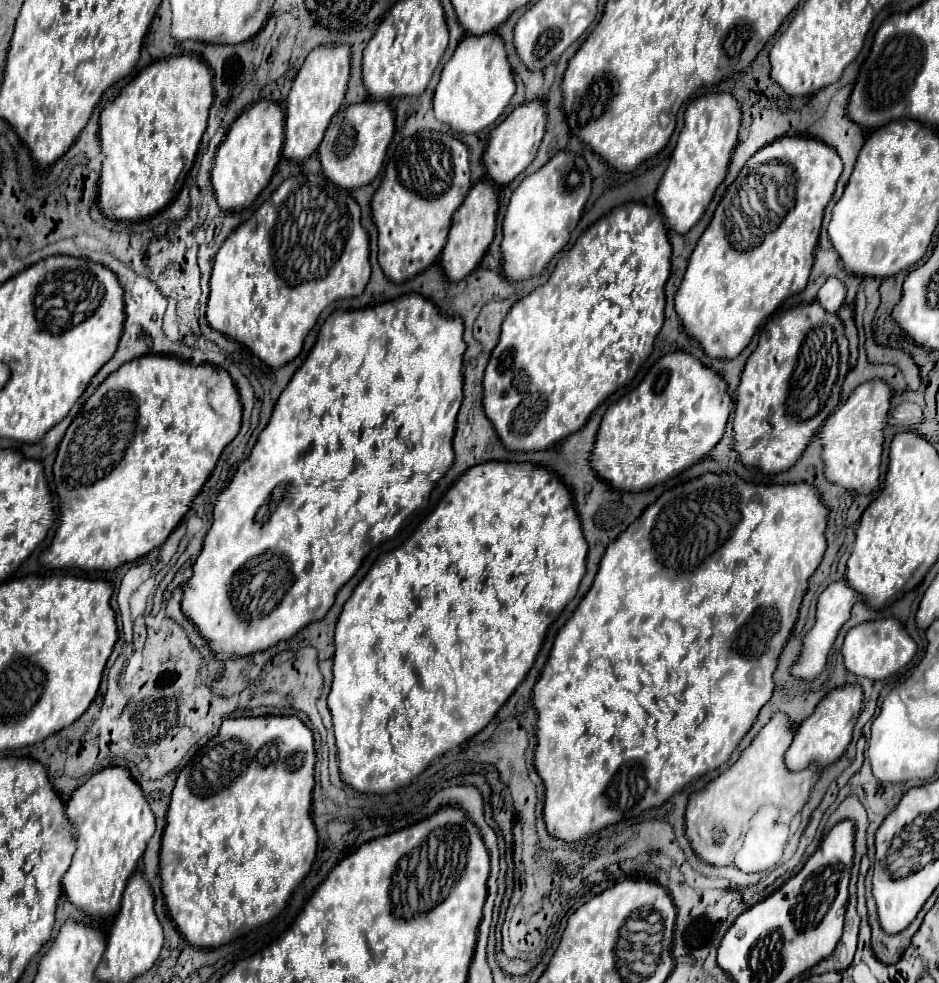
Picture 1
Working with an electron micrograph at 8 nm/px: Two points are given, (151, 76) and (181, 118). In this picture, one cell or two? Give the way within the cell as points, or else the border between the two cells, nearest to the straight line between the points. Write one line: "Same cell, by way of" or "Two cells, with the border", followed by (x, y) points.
Same cell, by way of (155, 69), (167, 75), (186, 116)

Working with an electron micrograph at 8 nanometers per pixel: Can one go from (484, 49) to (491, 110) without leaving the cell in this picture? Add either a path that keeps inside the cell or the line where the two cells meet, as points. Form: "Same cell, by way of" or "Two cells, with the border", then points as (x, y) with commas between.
Same cell, by way of (489, 89)

